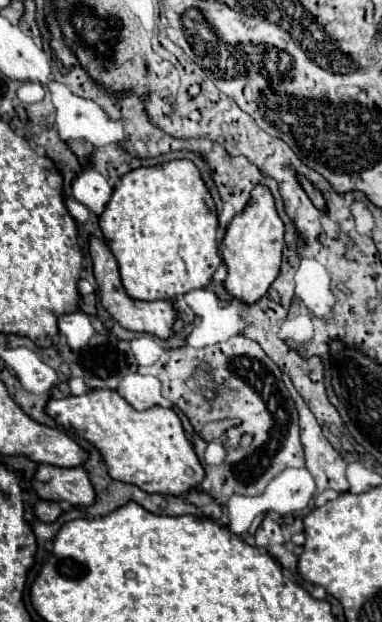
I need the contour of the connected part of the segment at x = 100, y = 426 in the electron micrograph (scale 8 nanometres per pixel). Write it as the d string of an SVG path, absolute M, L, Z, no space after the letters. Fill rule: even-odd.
M90 390L82 396L68 396L62 400L50 400L46 412L56 424L86 438L100 450L108 474L114 480L136 484L150 494L174 494L190 490L204 478L192 444L188 442L182 422L172 408L152 406L148 410L134 410L116 390Z

